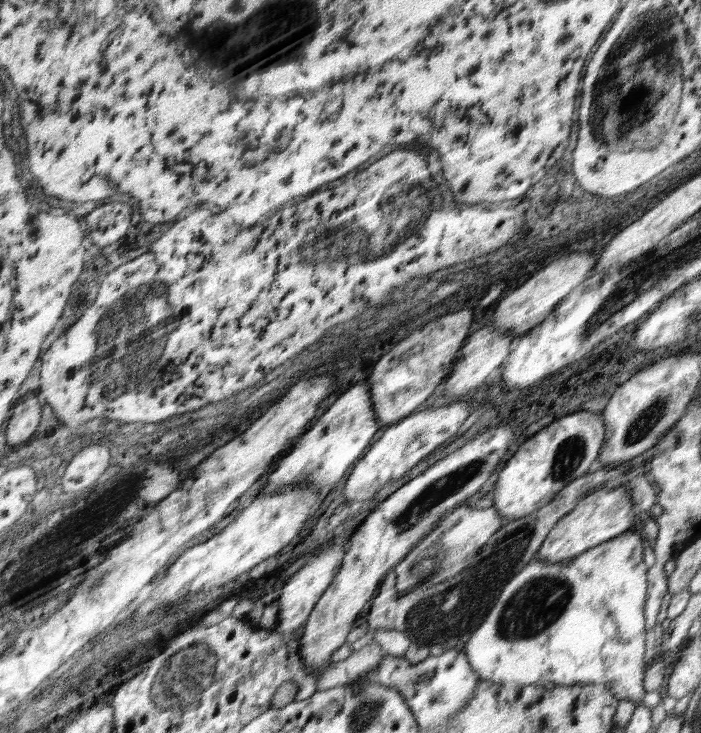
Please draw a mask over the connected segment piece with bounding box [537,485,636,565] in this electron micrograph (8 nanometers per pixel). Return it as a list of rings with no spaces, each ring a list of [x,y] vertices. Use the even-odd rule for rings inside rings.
[[[622,485],[600,489],[587,495],[550,530],[537,553],[540,561],[554,565],[556,562],[578,557],[586,550],[611,541],[622,532],[628,531],[636,514],[636,510],[632,510],[630,498],[632,498],[630,489]]]

